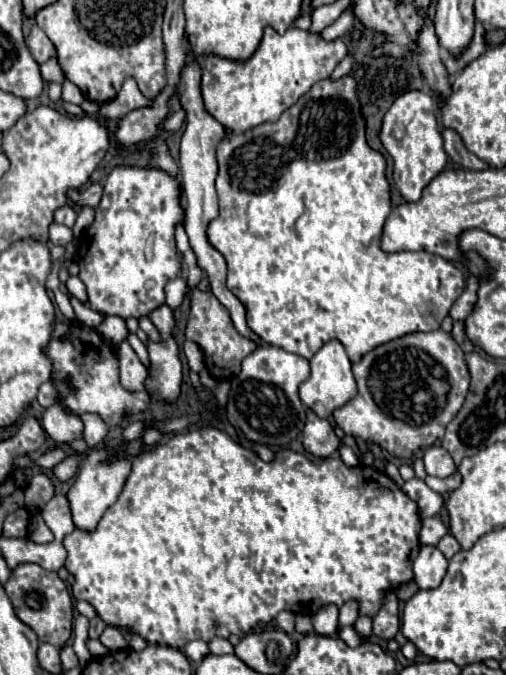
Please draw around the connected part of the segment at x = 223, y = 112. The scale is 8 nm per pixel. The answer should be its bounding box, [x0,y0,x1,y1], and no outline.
[202,26,348,132]

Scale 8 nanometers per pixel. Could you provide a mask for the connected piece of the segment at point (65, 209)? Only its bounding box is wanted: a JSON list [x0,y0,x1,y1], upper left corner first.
[54,206,76,228]

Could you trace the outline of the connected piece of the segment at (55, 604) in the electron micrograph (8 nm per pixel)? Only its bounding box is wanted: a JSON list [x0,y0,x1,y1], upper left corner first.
[4,562,74,648]

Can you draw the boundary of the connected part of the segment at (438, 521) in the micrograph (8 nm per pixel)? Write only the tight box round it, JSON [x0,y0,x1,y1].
[420,516,448,544]

